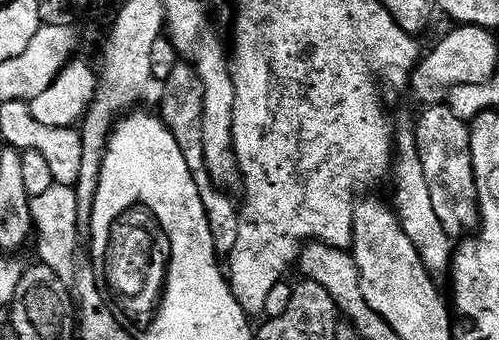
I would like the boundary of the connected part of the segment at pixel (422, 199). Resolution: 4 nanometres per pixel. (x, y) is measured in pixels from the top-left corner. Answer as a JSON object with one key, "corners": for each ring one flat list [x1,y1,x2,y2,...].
{"corners":[[410,131,403,132,400,136,398,133,397,151,393,156,393,168,394,164,395,204,393,203,393,208,399,217,399,223,402,224,405,234,409,238,409,242,413,242,413,250,417,250,417,254,421,258,421,262,425,265,428,272,431,273,432,277,446,277,453,259,453,237,449,234,445,234,445,226,441,226,441,221,437,219,437,214,433,214,433,198,429,198,429,186,425,182,425,170,421,166,419,151,415,148,415,137]]}

